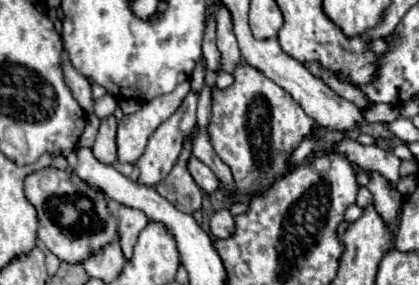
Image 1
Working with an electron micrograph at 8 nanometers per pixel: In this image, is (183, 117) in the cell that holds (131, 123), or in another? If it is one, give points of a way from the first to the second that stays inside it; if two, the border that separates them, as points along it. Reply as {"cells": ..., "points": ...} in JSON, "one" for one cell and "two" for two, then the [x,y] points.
{"cells":"two","points":[[134,166],[138,158],[144,153],[150,136],[158,129],[160,124],[163,124],[178,110],[191,91]]}

